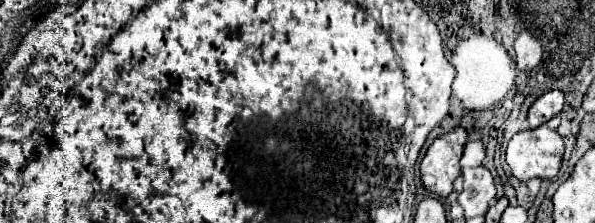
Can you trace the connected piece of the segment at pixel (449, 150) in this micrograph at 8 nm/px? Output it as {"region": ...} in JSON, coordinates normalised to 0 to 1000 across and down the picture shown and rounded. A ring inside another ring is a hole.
{"region":[[[763,570],[760,587],[733,614],[719,659],[706,740],[709,821],[719,865],[733,883],[760,865],[763,812],[773,785],[773,704],[783,650],[783,605],[780,570]]]}

